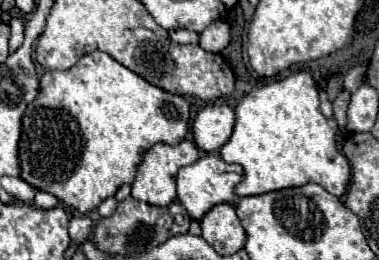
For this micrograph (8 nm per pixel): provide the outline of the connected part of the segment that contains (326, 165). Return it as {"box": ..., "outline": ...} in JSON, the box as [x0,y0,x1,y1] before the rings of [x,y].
{"box":[220,72,350,196],"outline":[[[296,72],[288,78],[254,88],[236,106],[236,126],[230,140],[220,148],[224,162],[236,162],[244,168],[244,180],[236,194],[256,196],[274,190],[318,182],[330,194],[346,194],[350,166],[336,144],[338,124],[320,112],[318,90],[310,72]]]}

